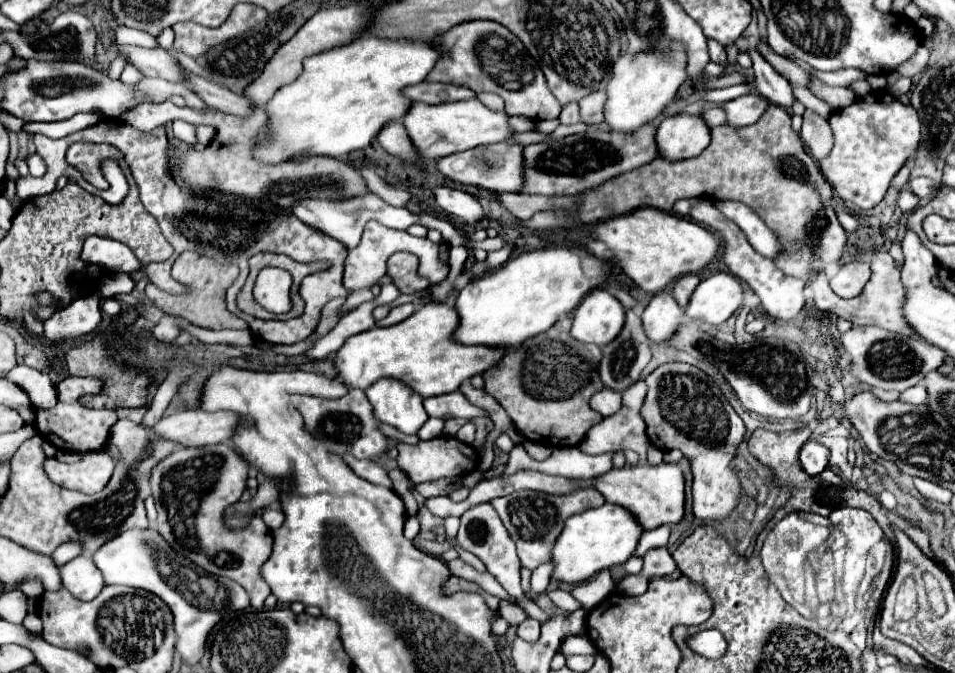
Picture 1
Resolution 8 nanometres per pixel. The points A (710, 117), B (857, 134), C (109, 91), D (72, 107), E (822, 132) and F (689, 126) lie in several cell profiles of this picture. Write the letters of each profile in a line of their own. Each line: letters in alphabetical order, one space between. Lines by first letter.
A
B
C D
E
F

